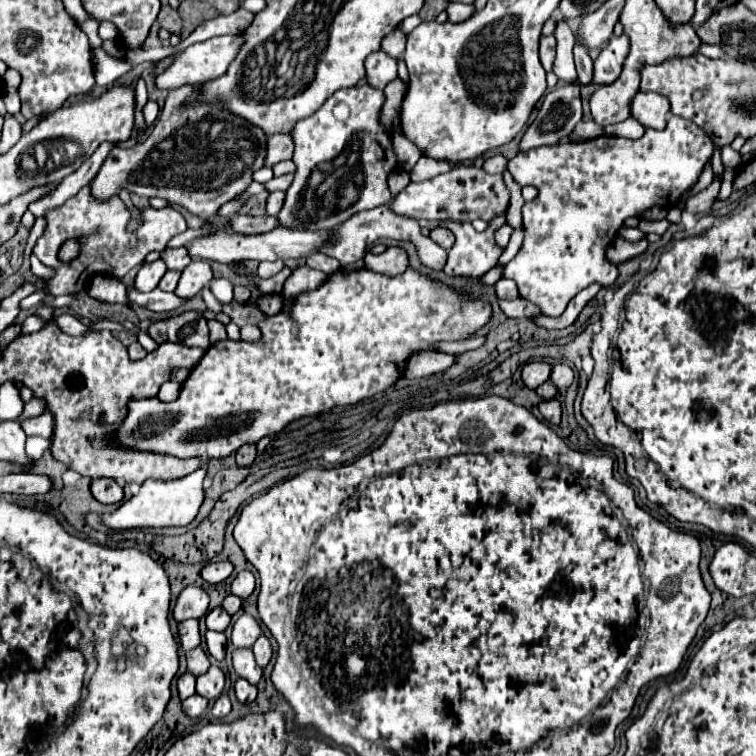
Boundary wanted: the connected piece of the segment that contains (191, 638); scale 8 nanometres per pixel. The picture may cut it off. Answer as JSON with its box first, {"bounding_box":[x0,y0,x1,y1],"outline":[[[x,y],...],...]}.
{"bounding_box":[179,619,201,651],"outline":[[[189,619],[179,623],[179,643],[183,651],[195,649],[201,643],[201,635],[199,635],[199,621],[197,619]]]}

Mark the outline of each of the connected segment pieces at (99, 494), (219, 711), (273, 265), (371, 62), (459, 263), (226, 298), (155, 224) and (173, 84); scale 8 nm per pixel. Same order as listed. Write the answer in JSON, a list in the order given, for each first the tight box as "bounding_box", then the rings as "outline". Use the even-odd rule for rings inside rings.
[{"bounding_box":[91,477,123,503],"outline":[[[107,477],[93,479],[91,493],[101,503],[119,503],[123,499],[123,489],[117,485],[115,479],[107,479]]]},{"bounding_box":[211,695,231,719],"outline":[[[221,695],[221,697],[215,701],[213,709],[211,709],[213,717],[217,717],[217,719],[223,719],[225,715],[229,715],[229,711],[231,711],[231,701],[229,701],[227,695]]]},{"bounding_box":[257,261,283,279],"outline":[[[261,261],[257,273],[259,273],[259,277],[269,279],[269,277],[277,275],[281,269],[283,269],[283,261]]]},{"bounding_box":[365,53,397,89],"outline":[[[373,53],[365,61],[367,83],[375,89],[383,89],[389,81],[397,77],[397,61],[387,53]]]},{"bounding_box":[442,213,505,279],"outline":[[[505,213],[493,217],[485,231],[477,233],[467,223],[444,221],[442,227],[449,227],[455,233],[454,246],[448,251],[443,273],[461,279],[479,279],[499,259],[501,247],[497,247],[493,233],[505,225]]]},{"bounding_box":[207,277,233,303],"outline":[[[213,277],[207,287],[215,295],[215,299],[221,301],[221,303],[229,303],[233,299],[233,285],[231,285],[229,279],[217,279],[217,277]]]},{"bounding_box":[19,187,187,309],"outline":[[[83,187],[73,199],[67,199],[61,207],[49,211],[47,229],[45,229],[43,237],[37,241],[37,245],[33,247],[33,255],[43,265],[55,267],[57,275],[53,279],[49,279],[49,289],[37,291],[37,293],[21,299],[19,309],[33,309],[45,297],[49,297],[49,293],[57,297],[57,295],[81,291],[87,285],[89,277],[93,277],[95,273],[107,273],[107,275],[111,273],[117,279],[121,279],[129,269],[137,267],[145,259],[147,253],[163,251],[167,241],[173,235],[179,235],[187,229],[185,217],[179,211],[175,211],[173,207],[165,207],[165,209],[147,207],[145,211],[141,211],[141,215],[143,215],[143,225],[135,233],[127,233],[125,227],[129,223],[129,211],[127,211],[125,203],[119,197],[113,197],[109,201],[97,201],[89,195],[89,187]],[[73,237],[81,239],[81,245],[83,245],[81,255],[71,263],[61,263],[57,259],[57,251],[65,239],[73,239]]]},{"bounding_box":[155,35,241,91],"outline":[[[241,35],[211,37],[203,43],[189,45],[181,55],[175,57],[175,61],[161,75],[155,77],[155,85],[157,85],[157,89],[171,91],[171,89],[179,89],[183,85],[199,85],[199,83],[217,79],[227,71],[233,55],[237,55],[237,47],[241,47]]]}]

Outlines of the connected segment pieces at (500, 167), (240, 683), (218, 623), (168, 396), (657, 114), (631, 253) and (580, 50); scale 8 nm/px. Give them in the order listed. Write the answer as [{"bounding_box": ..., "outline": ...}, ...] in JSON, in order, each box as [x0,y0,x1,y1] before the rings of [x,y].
[{"bounding_box":[483,155,507,173],"outline":[[[501,155],[489,157],[489,159],[483,163],[483,171],[487,171],[487,173],[503,173],[503,171],[505,171],[505,163],[507,163],[507,159],[501,157]]]},{"bounding_box":[235,679,257,705],"outline":[[[237,679],[235,681],[235,695],[239,699],[239,703],[247,705],[247,703],[253,703],[255,697],[257,697],[257,687],[247,683],[245,679]]]},{"bounding_box":[205,607,231,631],"outline":[[[215,607],[215,609],[209,611],[207,617],[205,617],[207,629],[211,629],[211,631],[225,631],[227,625],[229,625],[229,621],[231,621],[231,617],[225,613],[223,607]]]},{"bounding_box":[157,381,181,401],"outline":[[[177,381],[163,383],[159,393],[157,393],[157,399],[161,399],[161,401],[175,401],[179,397],[179,391],[181,391],[181,385]]]},{"bounding_box":[631,93,671,129],"outline":[[[637,93],[631,103],[631,115],[651,129],[665,129],[671,115],[669,99],[657,93]]]},{"bounding_box":[607,237,647,265],"outline":[[[615,237],[607,249],[607,259],[619,265],[619,263],[625,263],[625,261],[637,257],[637,255],[643,255],[645,249],[647,249],[647,239],[643,239],[639,243],[631,243],[631,241],[625,241],[623,237]]]},{"bounding_box":[575,41,593,83],"outline":[[[581,41],[575,43],[575,65],[577,65],[577,73],[579,73],[581,83],[591,83],[591,77],[593,77],[593,61],[587,51],[589,49]]]}]

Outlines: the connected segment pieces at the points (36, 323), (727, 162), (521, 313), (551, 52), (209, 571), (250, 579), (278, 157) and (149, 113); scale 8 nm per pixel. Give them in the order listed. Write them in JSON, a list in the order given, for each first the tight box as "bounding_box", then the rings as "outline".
[{"bounding_box":[21,313,47,333],"outline":[[[31,313],[31,315],[25,319],[25,323],[23,323],[23,331],[21,331],[21,333],[33,333],[33,331],[41,329],[45,323],[47,323],[45,319],[41,319],[39,315]]]},{"bounding_box":[721,145,742,168],"outline":[[[730,145],[721,148],[721,159],[725,167],[737,168],[742,165],[742,155]]]},{"bounding_box":[499,299,541,319],"outline":[[[499,299],[499,307],[501,307],[501,311],[507,317],[513,317],[513,319],[529,317],[529,315],[539,315],[541,313],[533,303],[525,301],[525,299],[515,299],[515,301],[503,301],[503,299]]]},{"bounding_box":[539,37,557,73],"outline":[[[543,37],[543,39],[541,39],[541,49],[539,49],[539,53],[541,53],[541,63],[543,63],[545,71],[551,73],[551,71],[553,71],[555,53],[557,53],[557,41],[555,41],[555,37]]]},{"bounding_box":[201,561,233,583],"outline":[[[223,561],[223,563],[209,563],[203,567],[201,575],[207,583],[221,583],[225,581],[233,571],[233,565],[229,561]]]},{"bounding_box":[231,571,255,599],"outline":[[[251,571],[237,573],[237,577],[231,583],[231,593],[241,599],[247,599],[253,593],[253,589],[255,589],[255,577]]]},{"bounding_box":[265,133,293,167],"outline":[[[287,133],[273,135],[267,139],[267,157],[265,157],[265,167],[273,167],[279,161],[291,159],[293,153],[293,141],[289,139]]]},{"bounding_box":[143,100,159,126],"outline":[[[149,100],[143,108],[143,115],[147,126],[154,124],[159,115],[159,106],[155,101]]]}]

